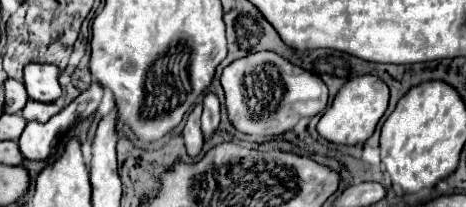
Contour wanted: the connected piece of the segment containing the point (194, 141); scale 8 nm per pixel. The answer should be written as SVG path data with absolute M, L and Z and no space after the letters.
M196 105L192 109L192 113L188 115L188 121L186 121L186 127L184 127L184 145L186 145L186 151L190 157L196 157L200 151L202 151L202 145L204 145L204 135L202 135L202 129L200 129L200 113L202 113L202 105Z

